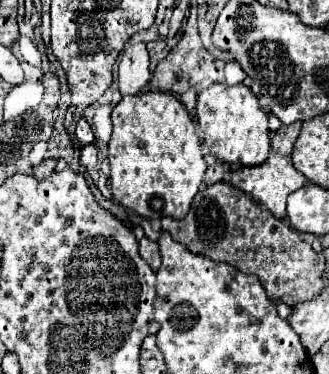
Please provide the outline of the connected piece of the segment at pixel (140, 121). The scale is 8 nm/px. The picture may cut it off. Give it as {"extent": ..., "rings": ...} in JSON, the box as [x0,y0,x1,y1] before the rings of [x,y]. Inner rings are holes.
{"extent":[109,92,207,220],"rings":[[[143,92],[135,96],[123,96],[115,106],[113,114],[113,134],[109,142],[109,164],[111,164],[111,194],[113,198],[149,220],[161,220],[165,216],[185,218],[191,206],[193,196],[203,182],[207,164],[201,154],[201,142],[195,132],[195,126],[185,112],[185,106],[167,92]]]}

